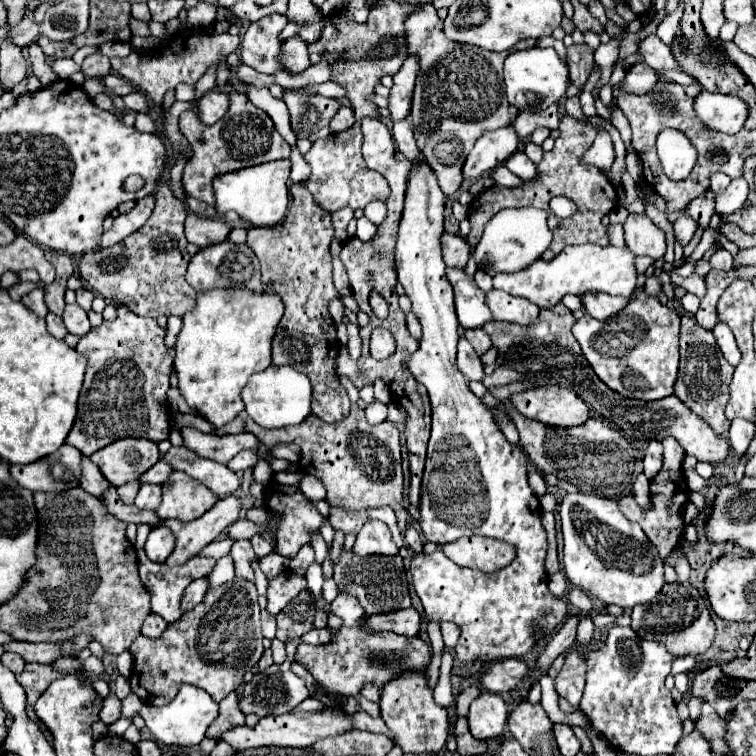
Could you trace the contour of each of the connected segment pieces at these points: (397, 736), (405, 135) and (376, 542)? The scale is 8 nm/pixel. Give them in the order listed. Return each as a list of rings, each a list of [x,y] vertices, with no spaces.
[[[407,672],[387,686],[381,692],[381,718],[393,734],[395,746],[405,754],[437,754],[449,738],[449,716],[447,708],[441,708],[433,700],[433,690],[427,688],[427,678],[421,672]]]
[[[409,118],[393,124],[393,140],[395,140],[395,144],[397,144],[397,150],[401,150],[407,160],[413,162],[413,160],[419,156],[419,148],[417,148],[417,144],[415,144],[413,126],[411,126]]]
[[[371,520],[359,532],[355,546],[353,546],[353,552],[357,556],[369,556],[369,554],[395,556],[395,554],[399,554],[399,548],[395,546],[387,524],[379,522],[379,520]]]

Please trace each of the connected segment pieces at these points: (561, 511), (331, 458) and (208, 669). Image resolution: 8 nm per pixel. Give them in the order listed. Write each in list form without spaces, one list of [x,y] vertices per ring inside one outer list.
[[[565,494],[563,500],[557,504],[557,514],[561,518],[561,532],[563,532],[563,566],[567,580],[577,588],[585,590],[589,596],[599,600],[601,604],[617,604],[623,608],[633,608],[635,604],[651,602],[665,586],[663,576],[663,562],[655,552],[655,546],[647,540],[645,532],[639,524],[627,520],[617,500],[613,498],[599,498],[595,494]]]
[[[351,404],[351,412],[345,420],[327,424],[321,418],[309,414],[299,426],[287,426],[277,430],[263,430],[251,418],[245,420],[247,430],[253,432],[267,448],[275,442],[295,442],[301,448],[301,470],[313,474],[327,488],[329,506],[349,512],[365,508],[391,506],[397,516],[399,530],[407,530],[409,512],[403,506],[403,468],[401,468],[401,442],[399,430],[393,422],[385,420],[371,426],[365,420],[365,410]]]
[[[233,580],[209,590],[199,606],[185,612],[175,624],[169,624],[159,638],[141,634],[131,644],[135,664],[129,682],[131,690],[151,706],[171,702],[183,684],[203,688],[215,702],[221,702],[243,684],[245,672],[259,662],[261,654],[263,634],[255,584]]]

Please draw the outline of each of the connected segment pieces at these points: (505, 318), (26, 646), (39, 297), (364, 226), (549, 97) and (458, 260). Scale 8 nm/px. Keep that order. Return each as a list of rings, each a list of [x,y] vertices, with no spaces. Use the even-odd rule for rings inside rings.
[[[489,290],[485,294],[487,308],[491,310],[493,322],[515,322],[515,324],[531,324],[535,322],[539,308],[525,298],[511,296],[503,290]]]
[[[11,640],[9,644],[3,644],[3,648],[5,652],[19,654],[25,662],[39,662],[39,664],[49,664],[59,656],[57,644],[35,644],[35,642]]]
[[[35,288],[33,292],[25,294],[21,302],[23,302],[29,310],[33,310],[37,316],[45,318],[45,314],[47,314],[47,306],[45,306],[45,302],[43,302],[43,290],[41,290],[41,288]]]
[[[365,216],[357,220],[357,238],[359,240],[371,240],[375,234],[377,234],[377,226],[371,220],[367,220]]]
[[[531,48],[523,52],[513,52],[505,60],[505,88],[507,100],[519,110],[543,110],[557,102],[569,86],[567,66],[561,62],[553,48]]]
[[[445,232],[441,236],[441,248],[443,248],[445,264],[449,268],[465,268],[469,256],[471,256],[471,248],[469,248],[467,240],[463,240],[461,236]]]

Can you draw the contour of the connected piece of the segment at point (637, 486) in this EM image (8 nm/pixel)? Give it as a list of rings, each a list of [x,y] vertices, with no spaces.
[[[641,473],[636,477],[633,484],[633,495],[641,508],[649,508],[649,482],[645,474]]]

